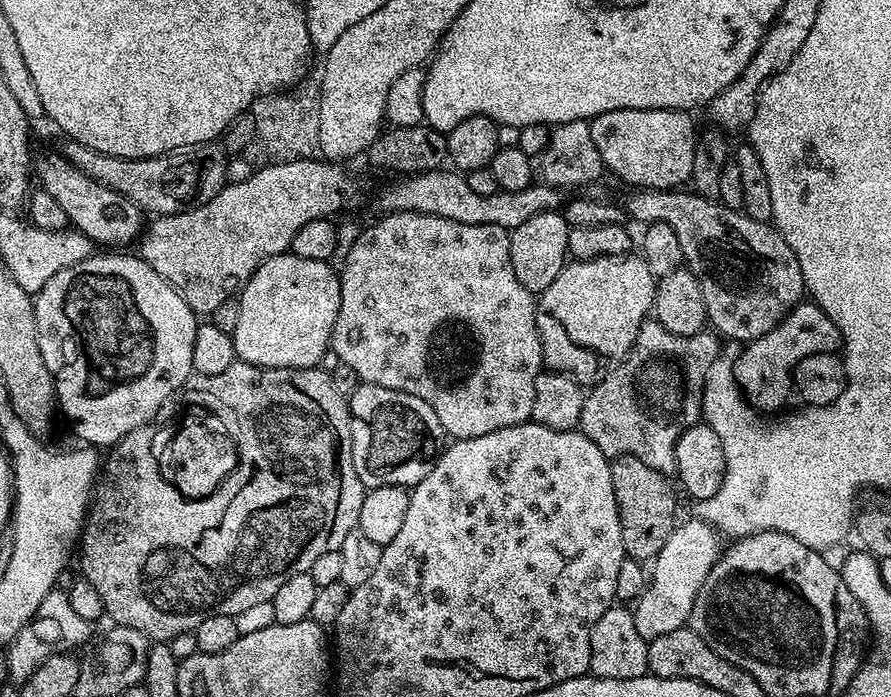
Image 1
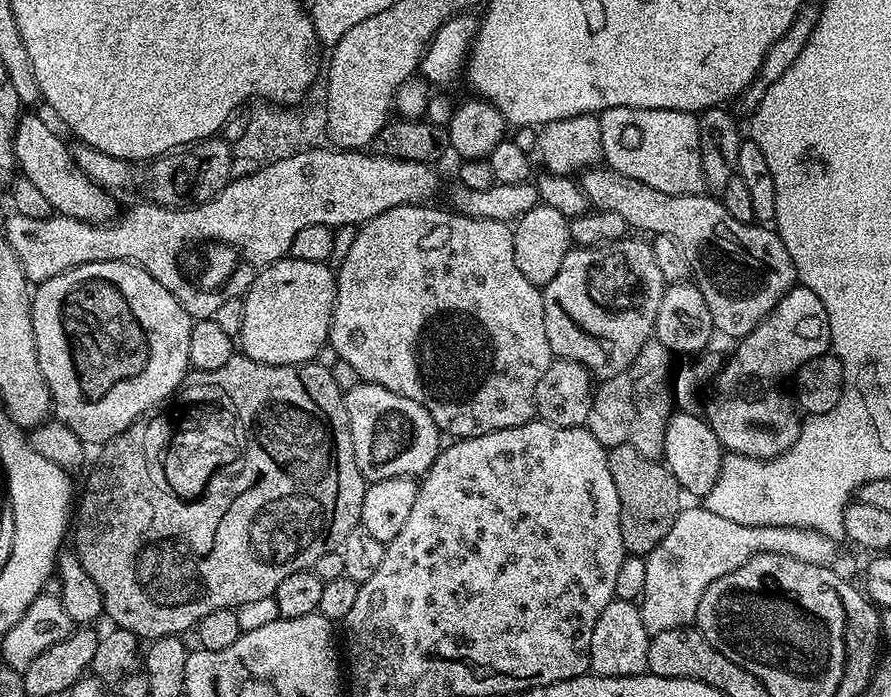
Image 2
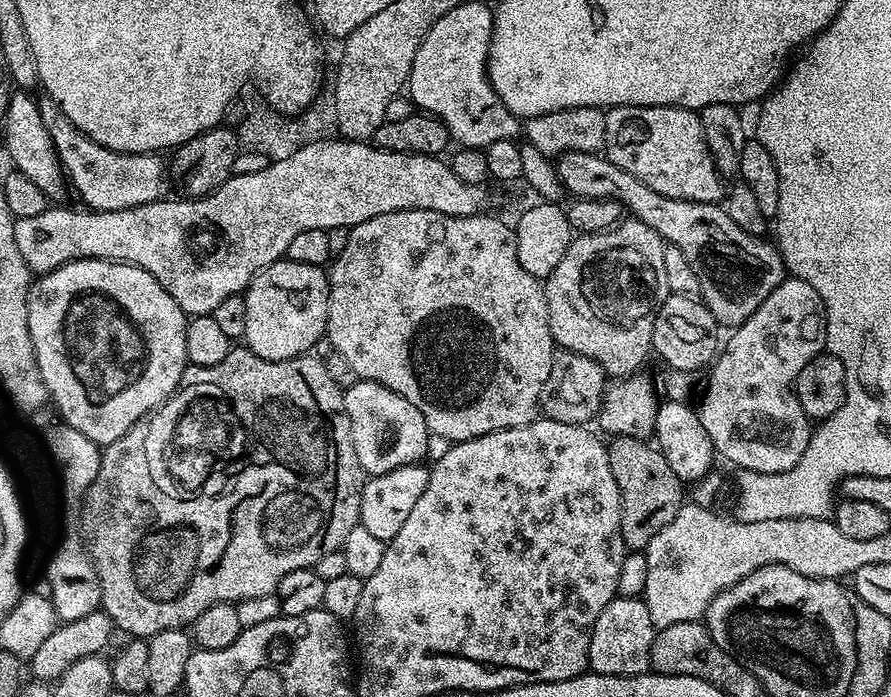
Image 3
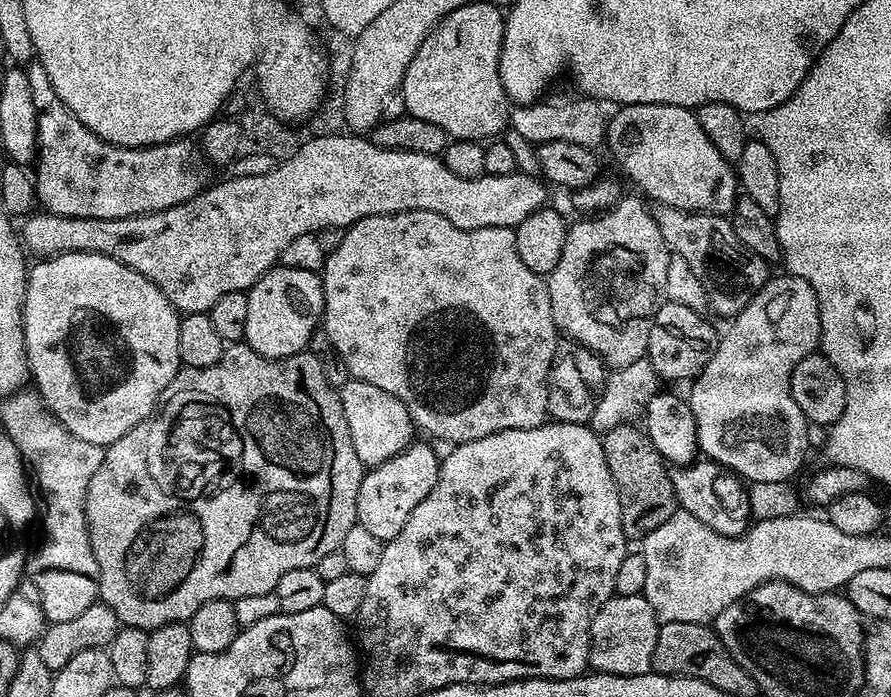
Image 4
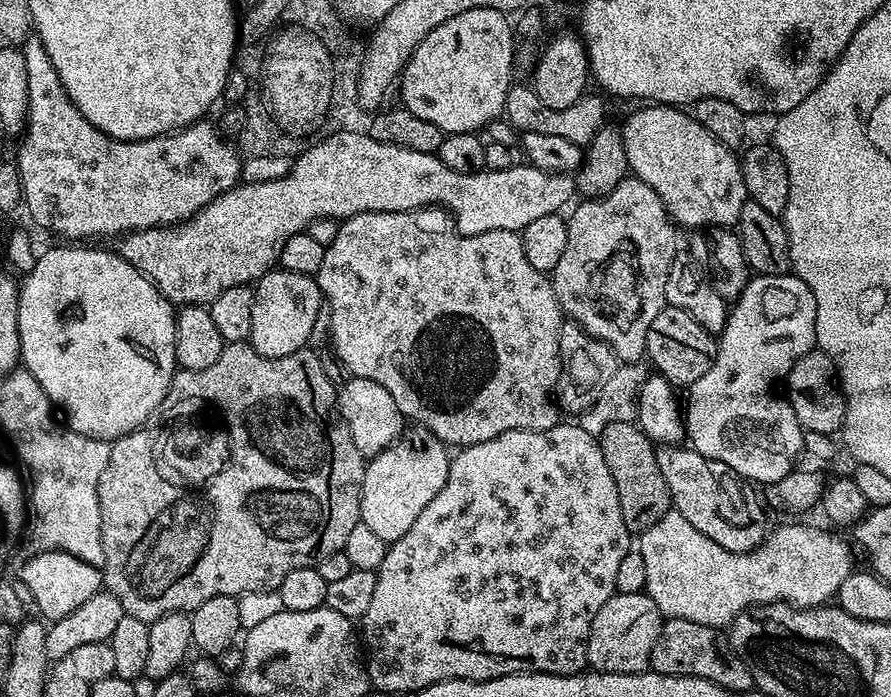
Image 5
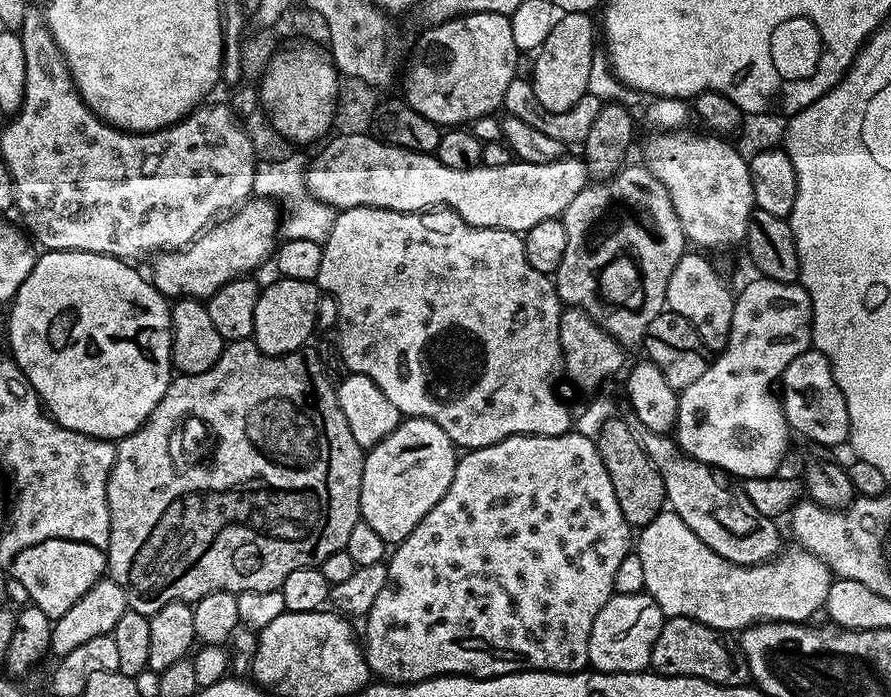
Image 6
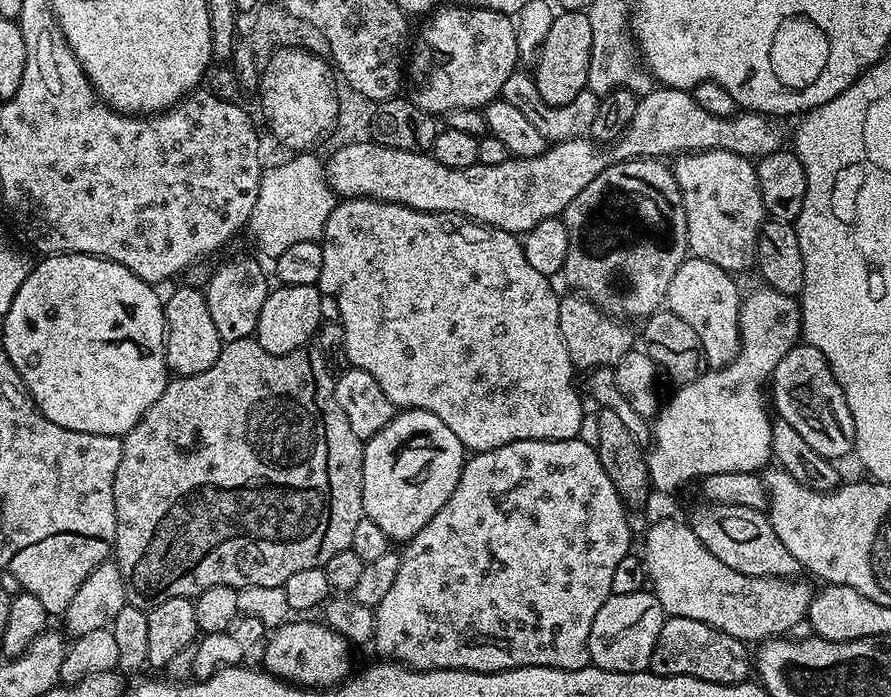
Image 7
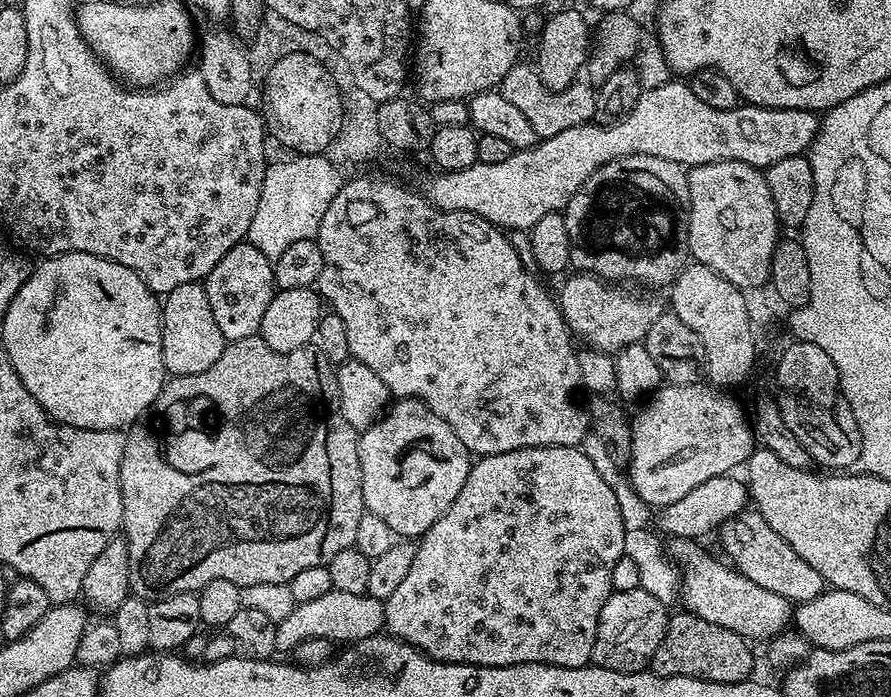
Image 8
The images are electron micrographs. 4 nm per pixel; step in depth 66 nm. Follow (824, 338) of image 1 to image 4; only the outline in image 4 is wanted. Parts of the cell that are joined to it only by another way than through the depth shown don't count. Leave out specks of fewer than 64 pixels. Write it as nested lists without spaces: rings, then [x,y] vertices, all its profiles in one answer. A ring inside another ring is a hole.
[[[791,274],[783,275],[773,275],[768,279],[756,291],[754,298],[750,298],[748,305],[737,316],[731,317],[729,324],[732,325],[725,332],[722,332],[722,335],[717,339],[714,358],[710,358],[710,362],[706,362],[702,374],[691,381],[690,388],[692,388],[692,393],[687,393],[686,396],[689,406],[692,407],[694,422],[698,428],[700,452],[707,459],[715,460],[723,468],[727,468],[730,472],[735,472],[741,480],[752,484],[782,484],[791,481],[791,476],[803,466],[804,455],[808,452],[808,431],[810,431],[810,425],[802,414],[802,410],[798,410],[798,402],[792,400],[792,375],[798,366],[798,362],[802,362],[802,358],[813,355],[820,347],[820,307],[818,306],[818,298],[814,294],[814,290],[810,290],[810,286],[806,281]]]

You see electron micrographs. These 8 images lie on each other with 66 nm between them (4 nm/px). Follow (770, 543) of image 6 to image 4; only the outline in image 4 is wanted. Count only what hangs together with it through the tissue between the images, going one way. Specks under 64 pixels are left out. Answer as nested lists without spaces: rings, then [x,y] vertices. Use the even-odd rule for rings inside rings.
[[[697,459],[695,462],[671,469],[672,485],[677,505],[694,514],[698,522],[706,522],[710,530],[723,536],[740,536],[753,523],[752,507],[748,501],[749,489],[735,472],[723,468],[715,460]]]

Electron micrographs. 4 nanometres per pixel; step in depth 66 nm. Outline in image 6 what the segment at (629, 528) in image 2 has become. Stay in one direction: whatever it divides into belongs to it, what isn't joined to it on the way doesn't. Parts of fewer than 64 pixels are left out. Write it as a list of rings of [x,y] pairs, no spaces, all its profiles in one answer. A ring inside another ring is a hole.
[[[622,418],[608,420],[599,431],[595,442],[598,454],[606,466],[606,474],[610,474],[610,482],[614,482],[614,494],[618,498],[622,518],[626,518],[626,522],[633,529],[645,528],[666,508],[664,483],[659,470],[652,465],[646,450],[642,450],[638,438]]]

